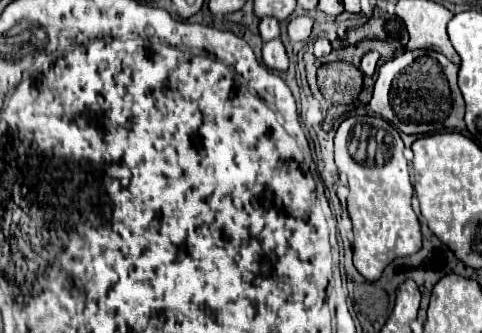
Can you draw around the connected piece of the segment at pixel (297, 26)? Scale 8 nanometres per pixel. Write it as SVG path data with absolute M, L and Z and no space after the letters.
M310 16L292 18L290 24L288 24L288 38L290 38L290 42L304 42L304 40L308 40L308 36L312 32L312 24L314 24L314 20Z

